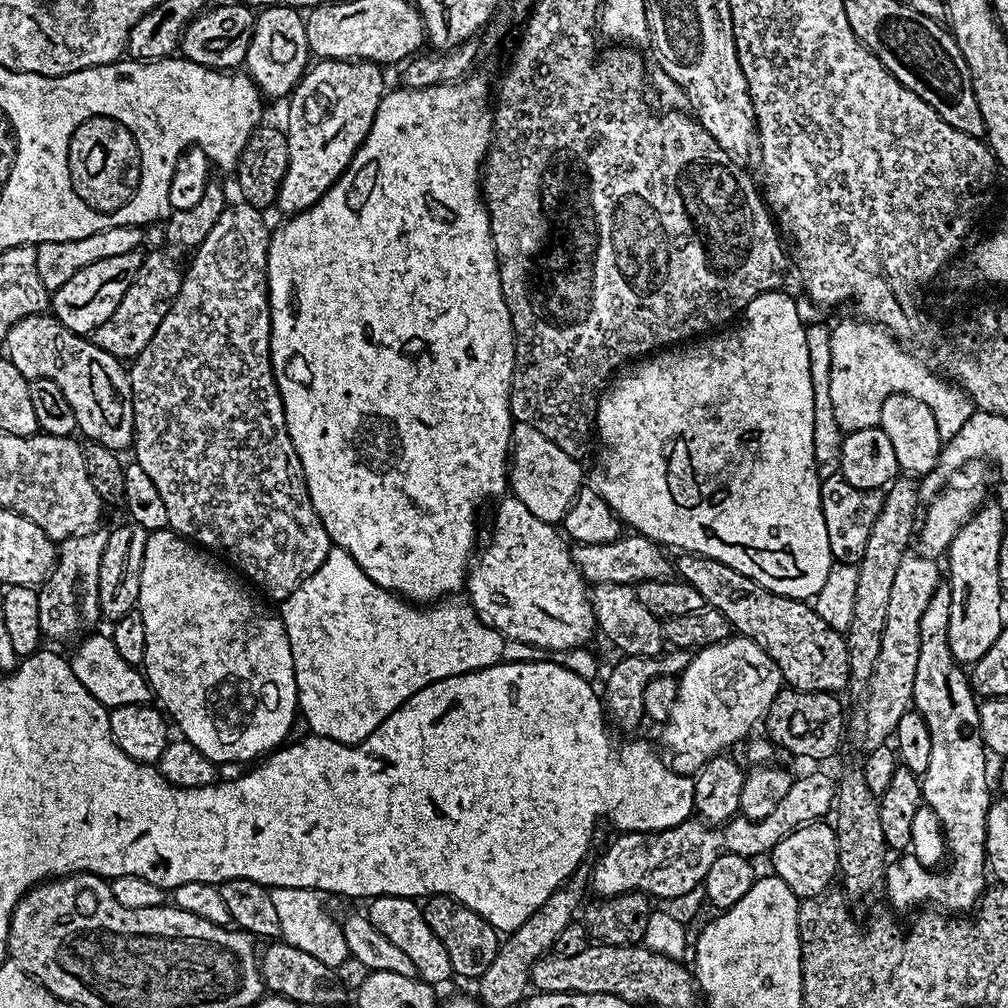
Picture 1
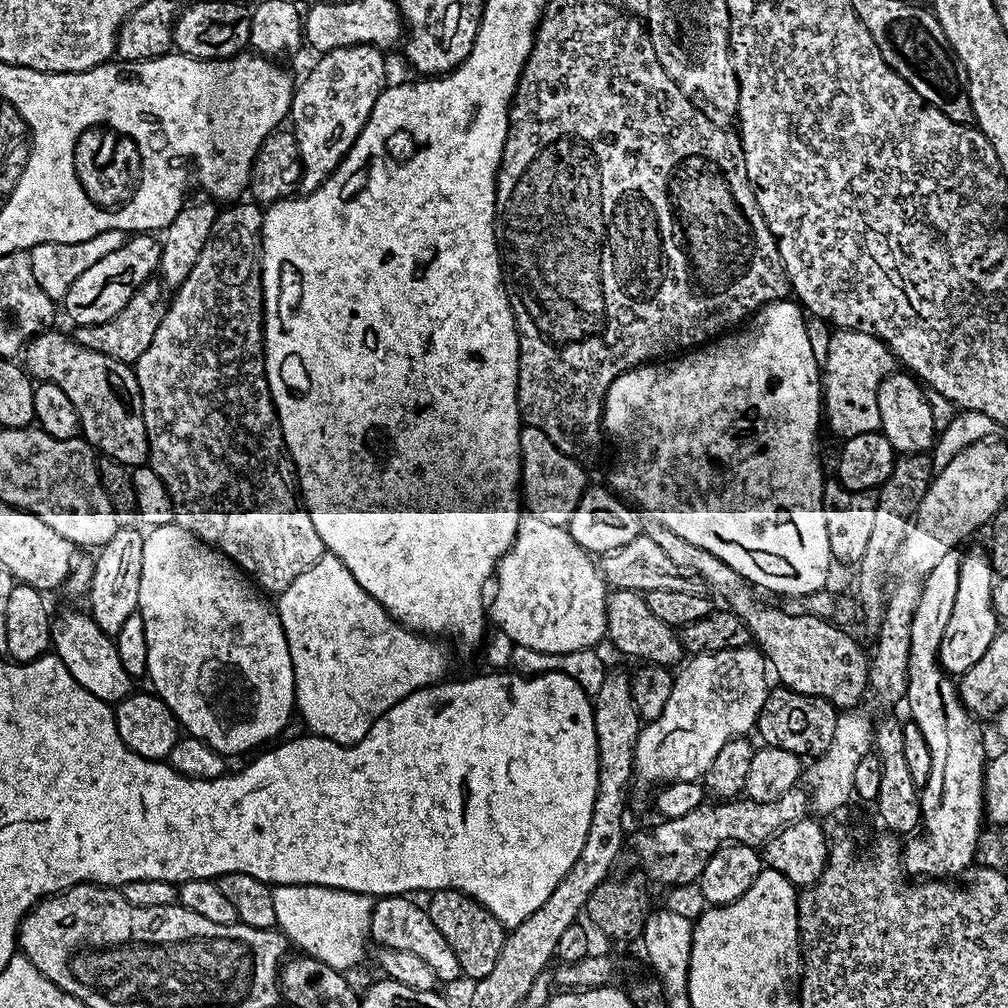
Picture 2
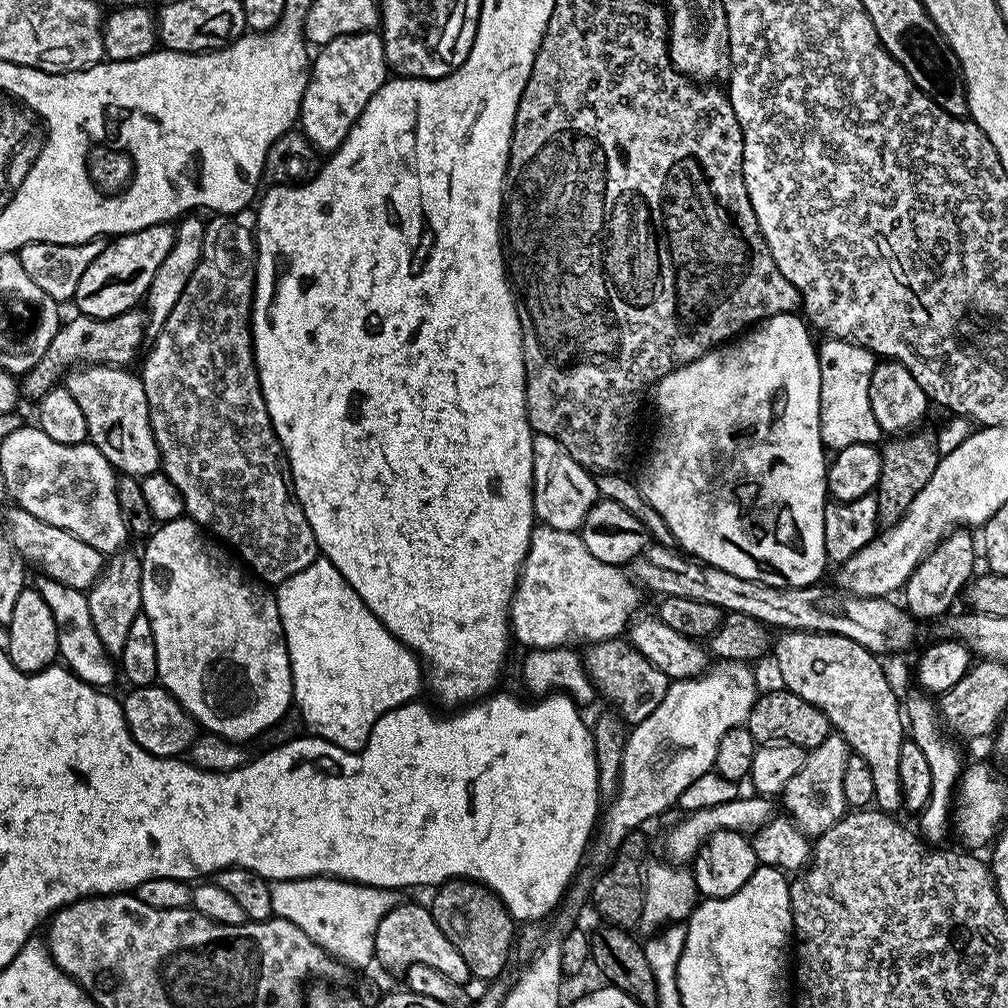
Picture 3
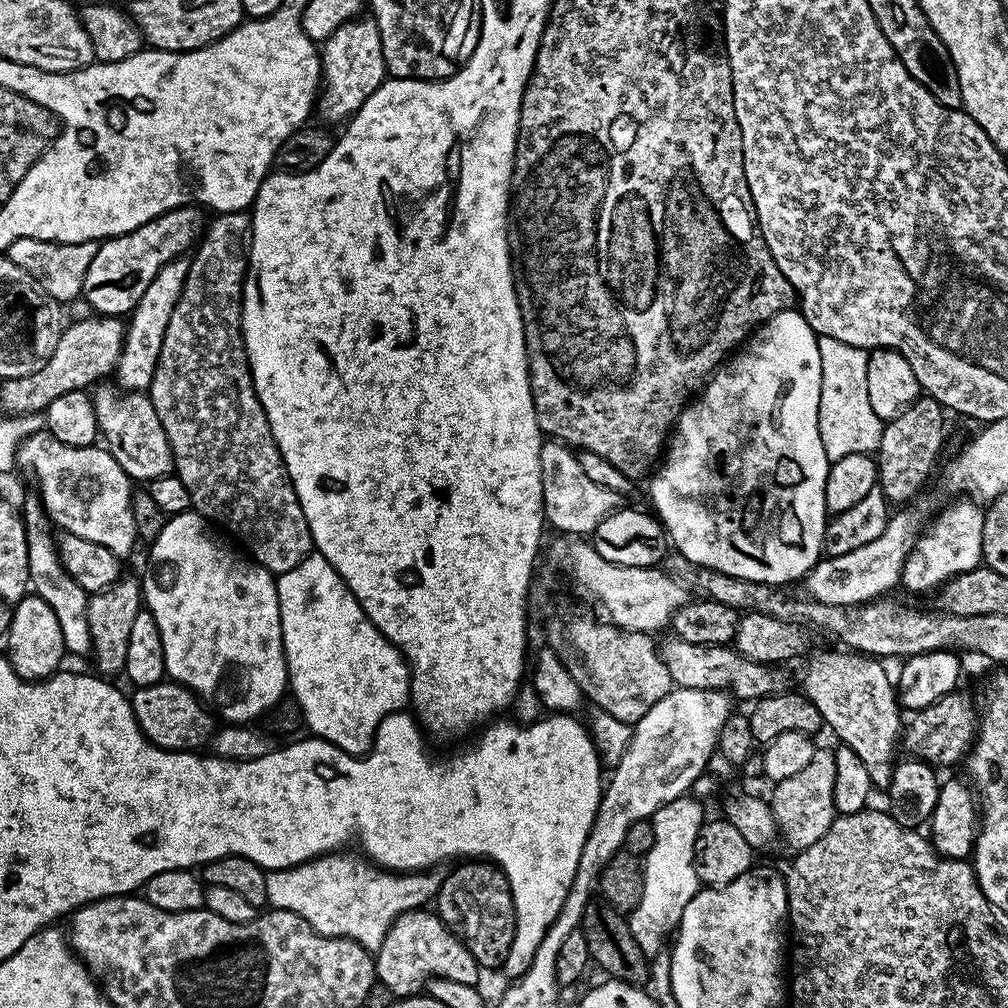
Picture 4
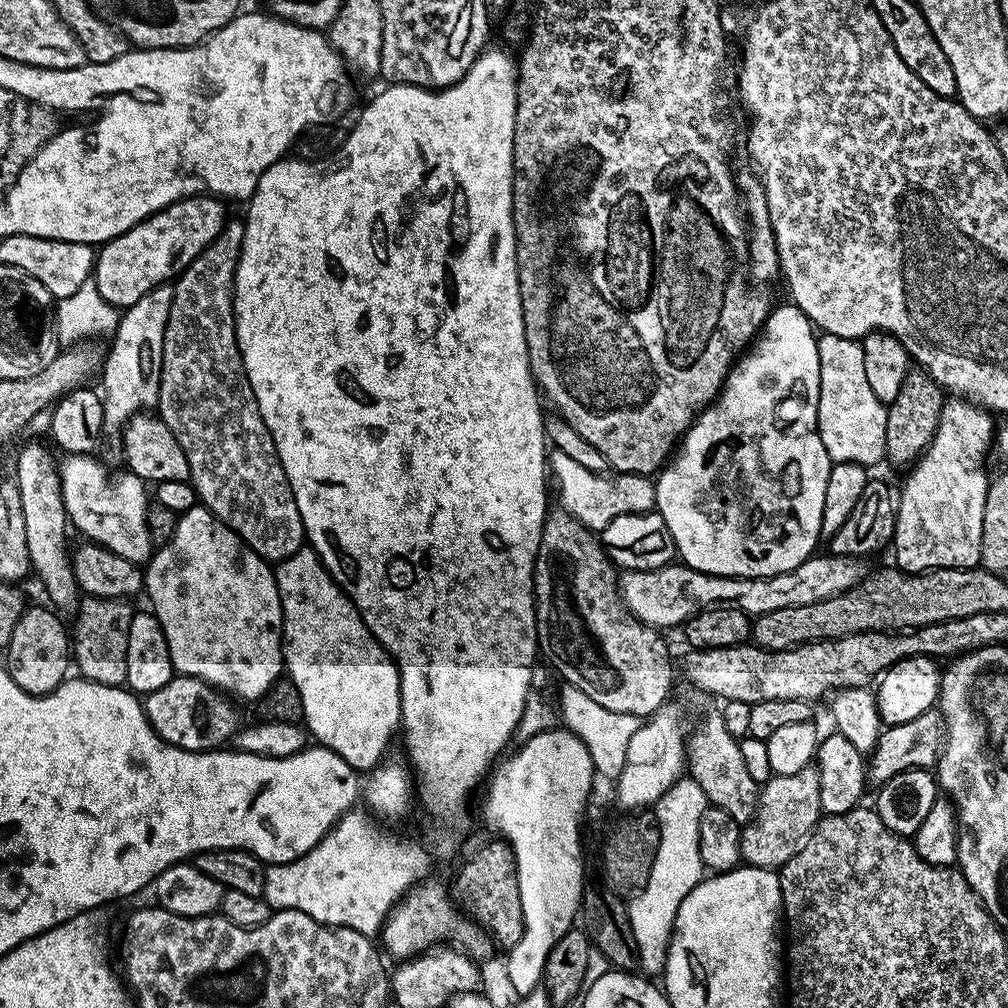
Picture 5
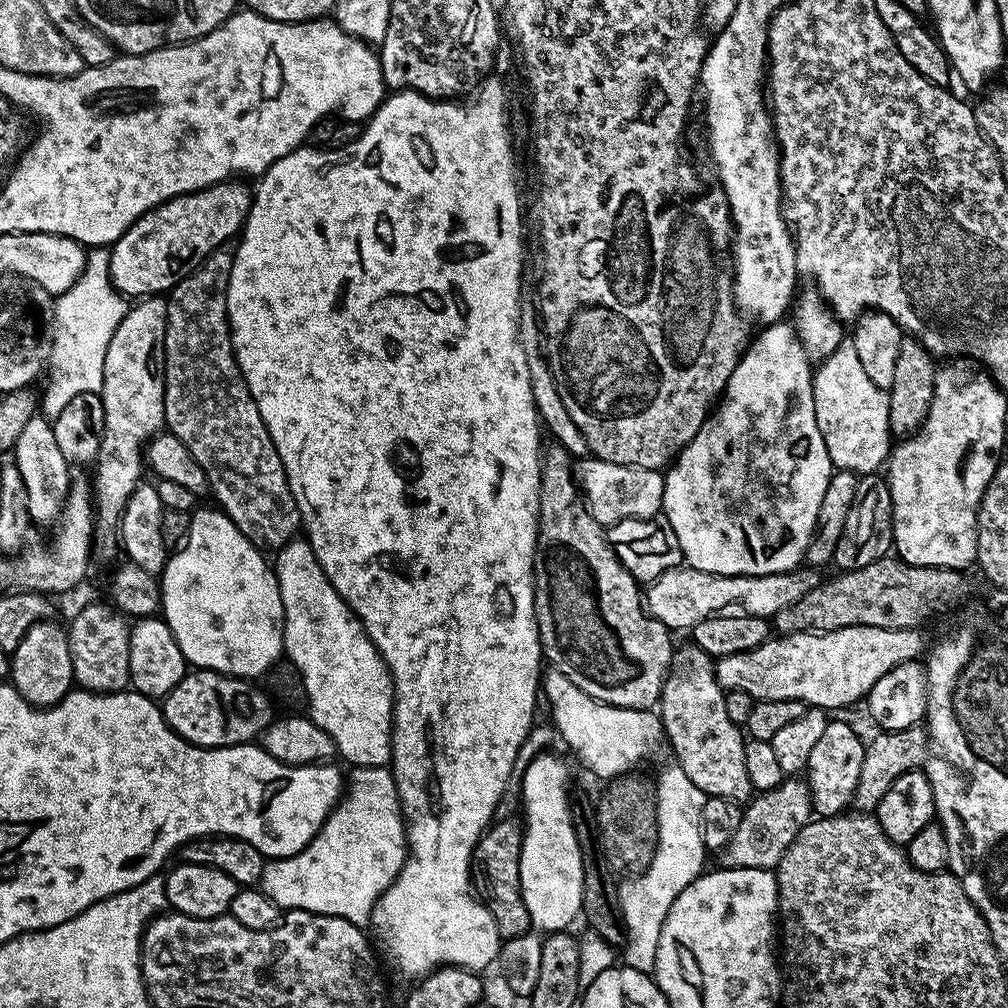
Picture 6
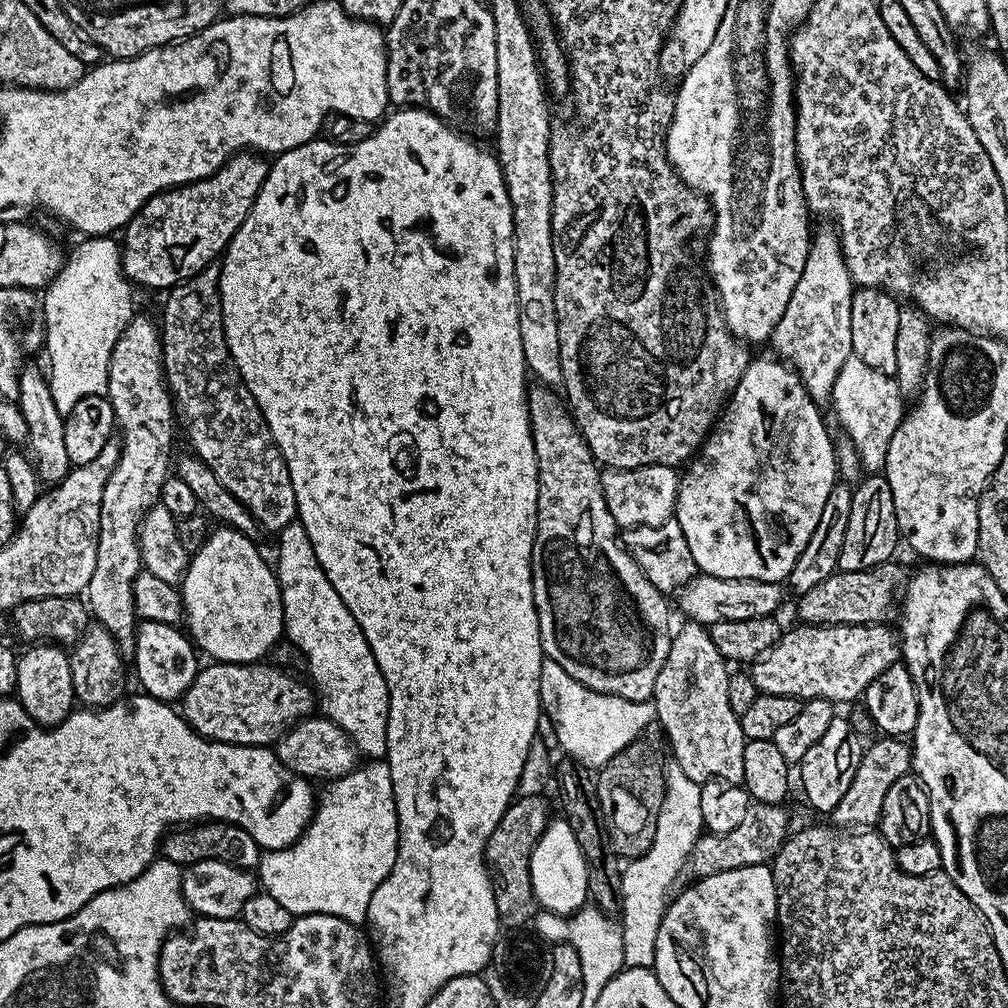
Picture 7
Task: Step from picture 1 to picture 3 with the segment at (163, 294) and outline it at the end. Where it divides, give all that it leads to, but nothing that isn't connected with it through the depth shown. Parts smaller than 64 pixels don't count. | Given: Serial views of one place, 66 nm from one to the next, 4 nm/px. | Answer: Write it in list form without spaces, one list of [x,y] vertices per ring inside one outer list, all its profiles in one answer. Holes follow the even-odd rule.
[[[139,307],[105,320],[79,314],[73,317],[73,320],[65,319],[61,323],[58,334],[54,334],[54,342],[46,346],[46,354],[42,354],[42,358],[29,372],[23,373],[22,392],[25,397],[29,396],[32,402],[40,401],[50,389],[57,387],[65,379],[69,370],[77,366],[94,364],[128,366],[131,365],[130,362],[136,355],[137,357],[141,355],[145,347],[148,318]],[[140,347],[142,347],[141,352]]]

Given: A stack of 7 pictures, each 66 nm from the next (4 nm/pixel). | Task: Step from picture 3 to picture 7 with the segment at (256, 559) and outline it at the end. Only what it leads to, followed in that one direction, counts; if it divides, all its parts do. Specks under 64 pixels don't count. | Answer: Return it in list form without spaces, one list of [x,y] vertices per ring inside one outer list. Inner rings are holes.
[[[213,262],[207,264],[206,267],[198,274],[194,274],[189,280],[183,280],[177,284],[175,288],[167,293],[168,301],[164,304],[164,324],[162,320],[162,343],[164,346],[164,375],[168,391],[172,394],[175,411],[178,413],[179,419],[182,421],[182,428],[188,431],[188,440],[192,443],[191,451],[200,457],[202,462],[206,462],[206,466],[210,466],[210,470],[214,470],[214,478],[218,478],[218,482],[222,482],[222,486],[226,486],[226,490],[230,490],[230,494],[234,494],[234,498],[238,498],[238,502],[251,512],[257,525],[261,529],[264,528],[272,534],[279,534],[287,524],[293,523],[297,519],[296,515],[296,499],[294,498],[294,486],[290,482],[290,474],[286,462],[280,453],[280,447],[274,442],[274,438],[268,429],[268,423],[264,420],[262,410],[258,406],[258,402],[254,402],[254,398],[250,394],[247,384],[240,376],[236,363],[232,360],[232,355],[228,349],[228,343],[224,337],[224,323],[222,322],[222,302],[220,301],[220,266],[219,263]]]

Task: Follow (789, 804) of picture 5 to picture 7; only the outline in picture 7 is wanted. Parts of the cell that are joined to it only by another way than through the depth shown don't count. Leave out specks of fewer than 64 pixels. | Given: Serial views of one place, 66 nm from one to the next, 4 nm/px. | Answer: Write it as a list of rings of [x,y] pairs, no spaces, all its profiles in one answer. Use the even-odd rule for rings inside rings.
[[[753,803],[743,821],[730,833],[702,835],[691,852],[693,877],[703,878],[726,870],[738,870],[742,866],[768,864],[790,834],[790,813],[785,808],[779,804]]]

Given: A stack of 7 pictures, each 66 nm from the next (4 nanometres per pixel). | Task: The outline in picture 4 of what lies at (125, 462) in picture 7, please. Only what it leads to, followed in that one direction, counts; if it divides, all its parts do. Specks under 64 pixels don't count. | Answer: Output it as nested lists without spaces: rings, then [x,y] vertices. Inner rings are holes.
[[[184,258],[166,262],[166,266],[154,274],[150,286],[146,286],[142,298],[138,298],[127,317],[122,354],[114,373],[115,383],[124,392],[144,392],[152,384],[158,354],[162,354],[162,338],[166,338],[166,326],[170,326],[170,314],[174,314],[174,306],[178,306],[178,298],[182,298],[182,286],[186,286],[188,266],[189,261]]]

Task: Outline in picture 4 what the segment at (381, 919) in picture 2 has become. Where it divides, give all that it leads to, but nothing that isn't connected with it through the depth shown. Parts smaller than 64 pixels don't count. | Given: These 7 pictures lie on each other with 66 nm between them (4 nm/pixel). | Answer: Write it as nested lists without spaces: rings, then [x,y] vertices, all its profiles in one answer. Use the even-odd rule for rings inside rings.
[[[432,910],[402,913],[390,926],[382,946],[374,953],[374,959],[377,981],[385,984],[396,998],[423,993],[428,981],[436,978],[476,985],[481,968],[463,939]]]

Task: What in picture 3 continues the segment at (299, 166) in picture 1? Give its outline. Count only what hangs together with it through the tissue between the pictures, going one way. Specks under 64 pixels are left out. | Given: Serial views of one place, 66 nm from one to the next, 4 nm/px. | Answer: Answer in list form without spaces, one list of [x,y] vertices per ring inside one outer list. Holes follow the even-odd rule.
[[[375,31],[334,38],[334,42],[323,45],[317,52],[320,53],[317,56],[315,53],[310,64],[310,75],[302,98],[298,128],[317,153],[331,154],[342,146],[342,142],[366,110],[366,102],[370,102],[370,98],[374,98],[374,94],[378,94],[380,87],[389,79],[390,69],[386,62],[383,39]]]

